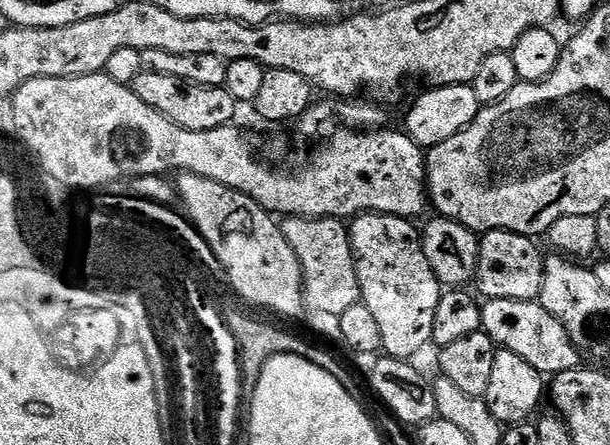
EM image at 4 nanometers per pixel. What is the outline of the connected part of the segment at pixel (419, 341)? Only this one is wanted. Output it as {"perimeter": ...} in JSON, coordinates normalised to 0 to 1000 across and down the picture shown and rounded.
{"perimeter":[[[592,479],[574,499],[572,521],[575,528],[575,562],[585,600],[585,636],[589,638],[589,663],[592,683],[605,690],[611,706],[611,719],[618,724],[618,737],[625,744],[626,791],[636,802],[657,802],[662,807],[680,807],[680,800],[692,789],[698,775],[708,773],[710,717],[716,717],[716,681],[723,665],[723,643],[716,618],[710,618],[710,600],[703,600],[703,582],[697,582],[697,564],[690,539],[690,524],[685,512],[679,515],[675,499],[664,488],[646,488],[641,479]]]}

